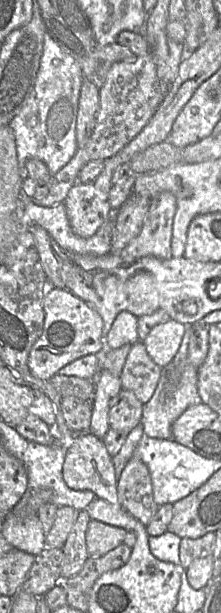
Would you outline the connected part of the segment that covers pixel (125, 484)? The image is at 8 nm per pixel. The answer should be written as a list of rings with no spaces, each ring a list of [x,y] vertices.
[[[133,455],[124,467],[118,479],[118,500],[129,514],[143,525],[158,511],[159,505],[154,501],[150,472],[146,464]]]

